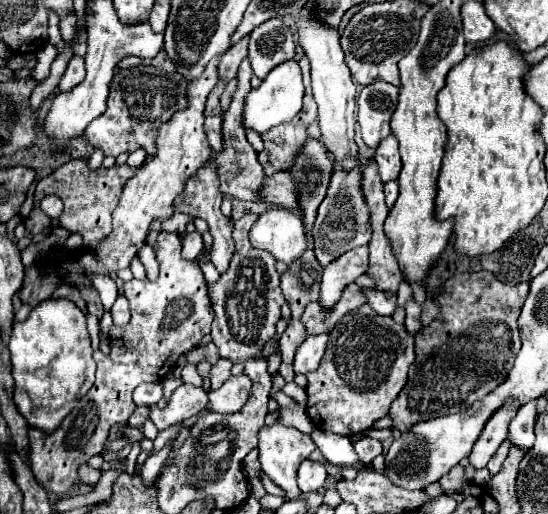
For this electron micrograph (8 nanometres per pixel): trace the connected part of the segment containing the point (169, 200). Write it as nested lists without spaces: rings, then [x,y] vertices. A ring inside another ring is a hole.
[[[218,58],[212,60],[212,64],[208,64],[200,80],[188,82],[188,102],[190,102],[188,110],[176,112],[172,120],[168,120],[168,124],[160,126],[160,136],[156,140],[158,152],[150,162],[142,164],[138,172],[124,186],[120,204],[114,210],[112,232],[104,240],[100,240],[100,244],[92,250],[90,248],[78,248],[72,252],[62,250],[62,258],[58,262],[48,262],[46,254],[42,252],[30,266],[24,268],[26,276],[24,276],[24,286],[20,290],[22,304],[36,308],[40,302],[48,300],[54,294],[54,290],[62,284],[90,286],[92,276],[96,274],[110,274],[120,268],[128,268],[130,262],[138,256],[140,248],[146,244],[146,236],[152,222],[168,220],[174,214],[176,196],[184,190],[184,184],[208,162],[212,154],[208,136],[204,132],[204,104],[206,104],[206,96],[218,82],[216,66],[218,66]]]

